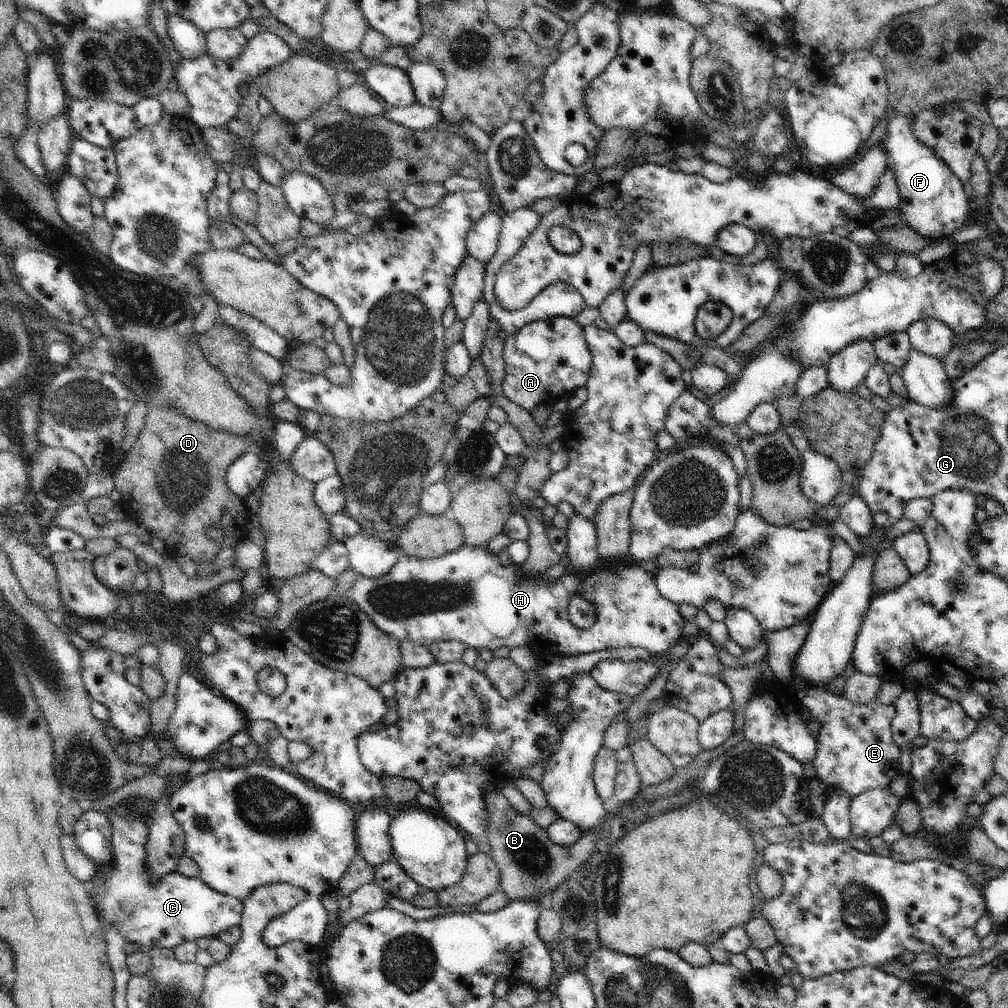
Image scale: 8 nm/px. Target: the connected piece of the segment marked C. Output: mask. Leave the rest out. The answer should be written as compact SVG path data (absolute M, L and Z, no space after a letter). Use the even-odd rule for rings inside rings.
M131 799L124 800L120 804L114 808L110 813L108 813L108 819L112 824L113 834L111 837L111 844L113 847L113 862L112 865L102 873L96 874L95 878L92 880L92 896L94 896L94 905L96 906L96 912L100 912L100 920L104 920L108 926L112 927L116 926L119 932L124 936L124 939L127 942L134 942L134 944L138 944L140 952L148 953L148 950L159 947L164 949L174 949L177 944L181 944L185 941L196 941L197 938L205 938L205 937L218 937L223 931L229 930L230 928L235 928L241 924L241 919L243 916L244 904L242 901L237 900L229 895L224 895L214 890L211 890L209 887L206 887L198 877L184 877L182 874L179 874L177 871L170 872L168 875L161 877L159 880L155 877L152 877L150 873L148 873L148 867L146 865L146 844L148 842L148 834L150 819L148 819L145 815L139 815L136 817L133 814L133 810L137 809L138 805L134 805L131 802Z

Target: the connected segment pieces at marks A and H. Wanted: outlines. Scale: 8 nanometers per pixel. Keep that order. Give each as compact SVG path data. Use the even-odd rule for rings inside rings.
M558 316L532 322L509 336L503 349L503 360L505 361L505 378L501 385L503 396L526 411L534 412L536 406L540 404L553 410L554 404L561 397L567 400L576 388L585 386L592 369L593 357L588 349L583 327L572 317Z
M462 547L458 551L449 553L447 556L432 559L420 559L415 557L408 557L407 555L400 555L397 564L390 569L388 575L381 578L369 578L363 575L358 576L358 580L354 582L354 585L344 595L352 603L355 603L361 612L364 612L372 623L385 634L394 636L400 642L404 640L410 640L414 643L422 644L423 646L430 647L432 644L437 644L443 641L459 641L462 642L468 649L473 649L478 652L482 650L494 651L496 649L508 647L512 649L514 647L526 647L531 649L532 652L544 659L550 658L552 655L582 655L585 653L594 653L595 651L606 651L611 649L628 649L628 648L642 648L652 655L658 655L661 653L668 653L672 646L676 645L683 634L684 626L687 621L682 618L679 612L679 606L674 605L672 602L666 600L659 595L658 588L655 582L655 572L650 573L643 570L639 564L629 561L627 564L618 564L618 566L601 564L596 567L596 570L591 573L586 579L580 579L577 575L567 573L556 581L542 581L541 576L536 579L528 579L519 572L519 567L514 564L508 566L502 565L496 555L492 555L486 547L471 548ZM577 593L584 595L588 601L592 602L596 606L597 618L596 623L590 630L582 630L574 627L569 622L567 614L567 607L572 596Z

